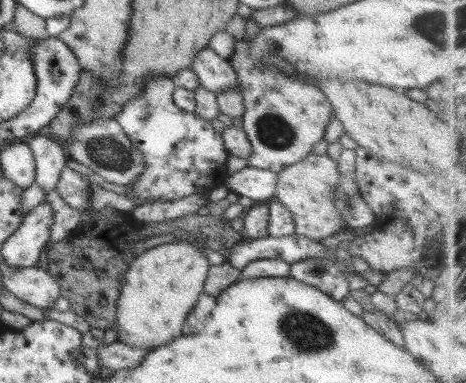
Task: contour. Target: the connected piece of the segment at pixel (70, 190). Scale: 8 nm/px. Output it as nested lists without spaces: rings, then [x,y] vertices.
[[[66,165],[62,170],[55,190],[60,197],[74,209],[84,212],[91,203],[90,185],[88,181],[78,173],[72,171]]]

